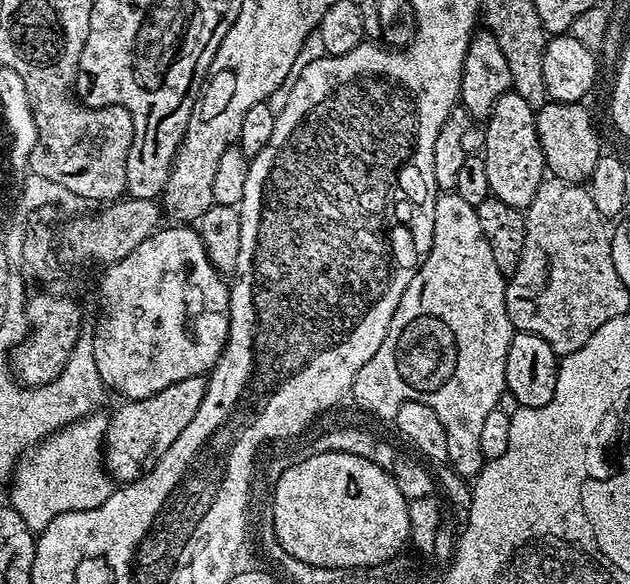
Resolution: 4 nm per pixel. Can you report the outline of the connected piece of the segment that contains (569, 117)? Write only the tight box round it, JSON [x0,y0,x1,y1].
[536,101,602,184]

